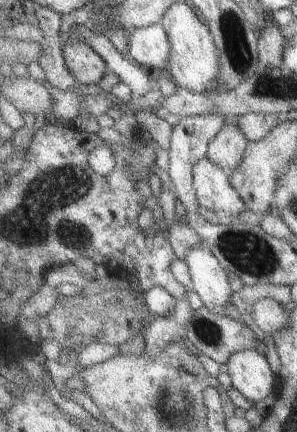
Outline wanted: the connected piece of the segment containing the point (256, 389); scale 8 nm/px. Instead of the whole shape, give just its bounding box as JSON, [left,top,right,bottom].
[227,350,281,403]

